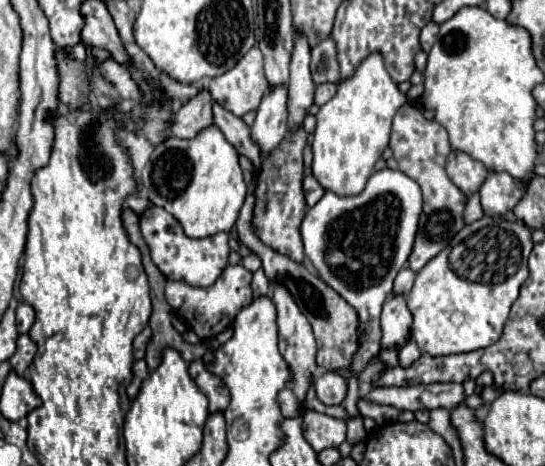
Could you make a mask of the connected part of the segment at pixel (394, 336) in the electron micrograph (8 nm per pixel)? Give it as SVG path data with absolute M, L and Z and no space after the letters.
M395 294L383 304L381 330L383 330L381 346L387 346L387 348L395 348L409 338L411 312L407 310L403 294Z

